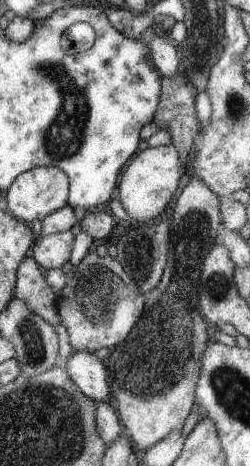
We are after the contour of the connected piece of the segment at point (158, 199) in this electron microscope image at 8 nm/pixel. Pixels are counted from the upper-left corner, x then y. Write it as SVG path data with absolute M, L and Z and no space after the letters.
M172 144L144 146L129 162L120 177L116 197L120 199L131 218L139 222L149 222L157 218L167 206L173 205L186 181L181 161L178 148Z

